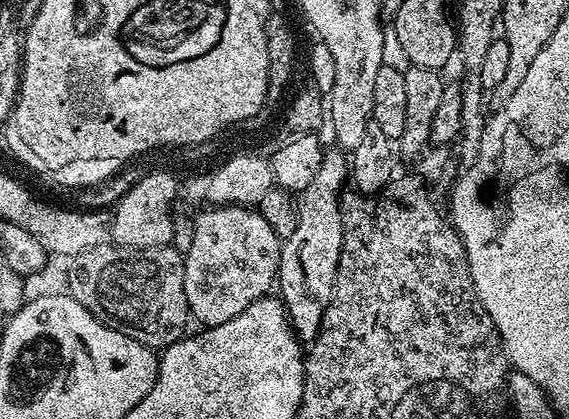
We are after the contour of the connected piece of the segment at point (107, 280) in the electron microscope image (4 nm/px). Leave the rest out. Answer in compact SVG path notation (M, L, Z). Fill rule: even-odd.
M168 244L132 250L129 246L94 246L70 259L66 293L89 308L109 328L162 352L184 337L189 311L185 300L183 255Z

